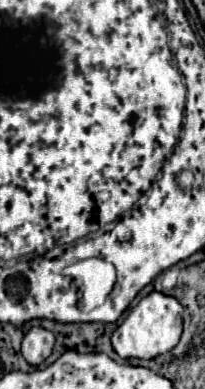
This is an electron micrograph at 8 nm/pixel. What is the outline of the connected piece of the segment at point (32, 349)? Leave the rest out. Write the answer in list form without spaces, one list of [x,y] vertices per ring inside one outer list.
[[[31,328],[21,344],[21,354],[29,362],[29,366],[39,366],[51,356],[55,344],[55,336],[45,328]]]

